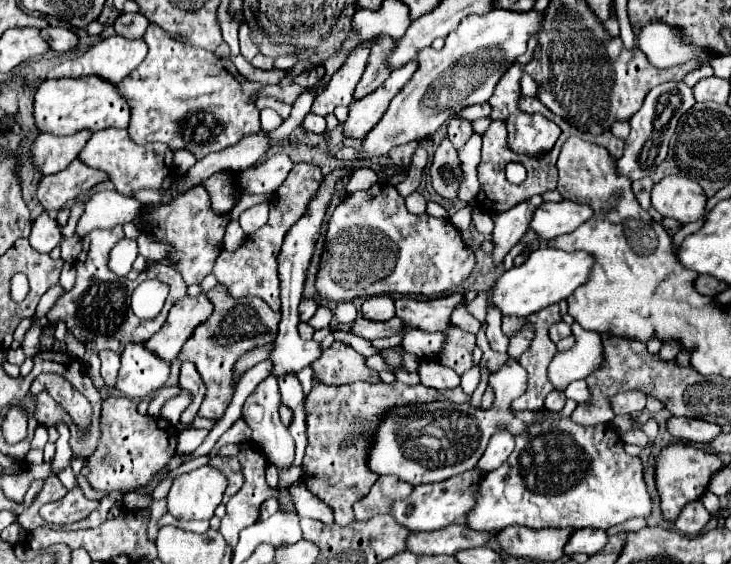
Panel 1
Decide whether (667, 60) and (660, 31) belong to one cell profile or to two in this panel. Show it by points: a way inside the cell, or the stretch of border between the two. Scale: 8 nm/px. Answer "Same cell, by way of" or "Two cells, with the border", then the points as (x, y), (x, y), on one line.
Same cell, by way of (660, 46)

